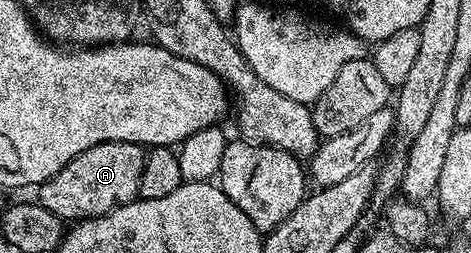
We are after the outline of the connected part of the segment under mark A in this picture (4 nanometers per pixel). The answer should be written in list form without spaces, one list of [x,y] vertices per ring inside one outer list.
[[[104,142],[100,146],[92,146],[84,150],[84,154],[76,154],[64,170],[60,170],[43,184],[37,185],[37,203],[42,204],[52,214],[56,214],[63,222],[77,222],[79,220],[94,220],[97,216],[108,214],[119,204],[130,204],[136,199],[140,186],[140,174],[144,170],[147,149],[140,144],[132,142]]]

